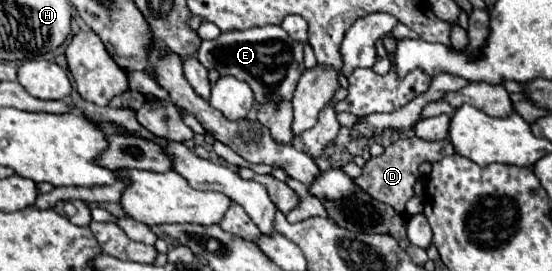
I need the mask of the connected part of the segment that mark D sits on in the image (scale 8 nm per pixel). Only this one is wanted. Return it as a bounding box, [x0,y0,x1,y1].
[354,137,452,213]

